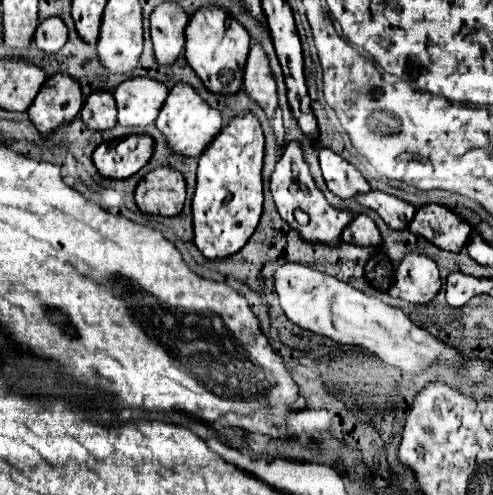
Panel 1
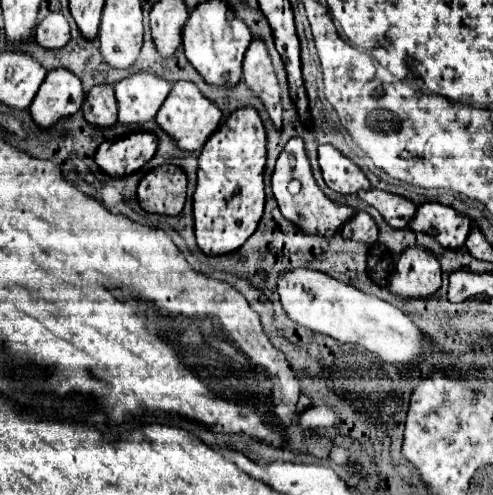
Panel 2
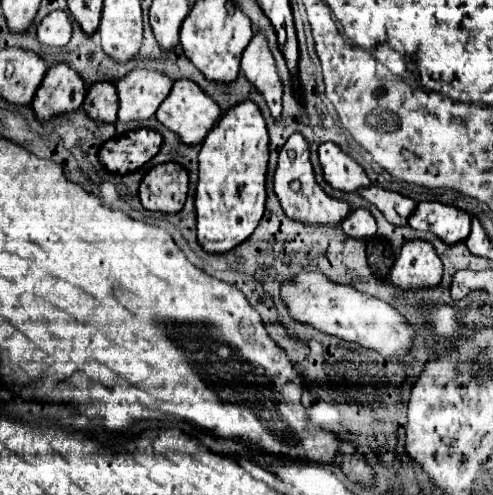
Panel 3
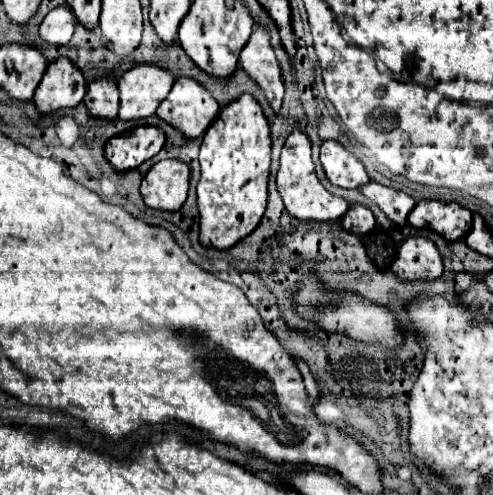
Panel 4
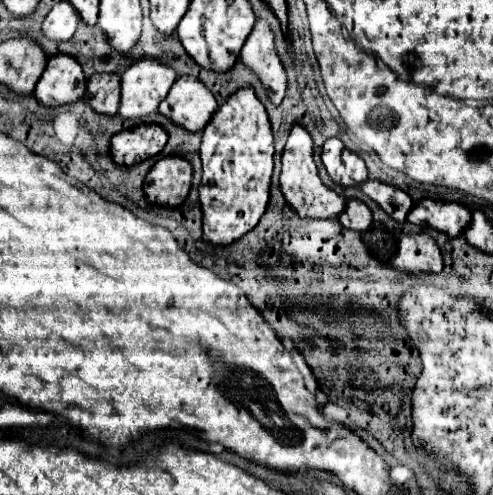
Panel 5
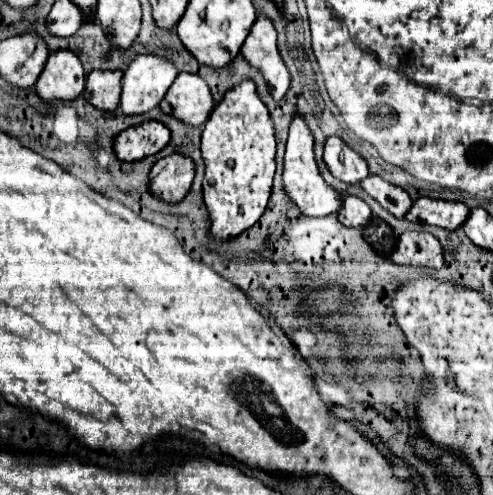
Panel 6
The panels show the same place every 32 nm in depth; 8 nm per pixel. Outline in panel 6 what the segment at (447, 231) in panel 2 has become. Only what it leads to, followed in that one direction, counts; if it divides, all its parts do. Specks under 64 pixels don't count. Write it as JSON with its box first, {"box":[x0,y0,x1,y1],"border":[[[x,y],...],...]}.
{"box":[406,198,468,230],"border":[[[418,198],[406,214],[410,222],[424,222],[434,224],[446,230],[456,230],[468,218],[468,206],[462,202],[448,202],[448,200],[434,200],[434,198]]]}

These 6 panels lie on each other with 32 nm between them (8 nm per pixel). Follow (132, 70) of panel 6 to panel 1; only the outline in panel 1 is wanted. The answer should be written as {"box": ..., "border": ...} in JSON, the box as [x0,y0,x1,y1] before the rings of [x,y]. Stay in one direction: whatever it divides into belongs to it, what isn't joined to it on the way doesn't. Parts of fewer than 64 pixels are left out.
{"box":[114,76,170,126],"border":[[[134,76],[116,86],[114,98],[118,106],[118,124],[146,126],[152,124],[168,96],[170,88],[150,76]]]}

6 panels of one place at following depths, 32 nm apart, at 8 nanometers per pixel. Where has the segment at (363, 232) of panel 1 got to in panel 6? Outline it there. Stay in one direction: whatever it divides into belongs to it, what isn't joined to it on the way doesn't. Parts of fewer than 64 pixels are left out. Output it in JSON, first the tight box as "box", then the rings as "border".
{"box":[338,196,370,226],"border":[[[344,196],[344,206],[338,212],[338,220],[344,226],[366,226],[370,220],[370,208],[362,198]]]}

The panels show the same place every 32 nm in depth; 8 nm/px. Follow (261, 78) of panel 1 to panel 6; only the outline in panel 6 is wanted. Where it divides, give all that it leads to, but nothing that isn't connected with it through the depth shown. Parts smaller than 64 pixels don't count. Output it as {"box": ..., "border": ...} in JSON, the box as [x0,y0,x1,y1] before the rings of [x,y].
{"box":[240,12,292,100],"border":[[[262,12],[258,14],[240,52],[252,66],[260,68],[260,72],[264,74],[264,78],[270,86],[272,98],[280,100],[288,92],[292,80],[290,80],[290,72],[278,52],[278,32],[276,32],[272,20],[268,20]]]}

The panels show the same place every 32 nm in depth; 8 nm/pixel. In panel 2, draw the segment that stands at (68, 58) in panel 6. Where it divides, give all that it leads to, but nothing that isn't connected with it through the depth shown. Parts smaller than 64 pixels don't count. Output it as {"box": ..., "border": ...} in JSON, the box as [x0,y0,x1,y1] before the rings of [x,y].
{"box":[30,68,84,128],"border":[[[56,68],[48,72],[38,94],[30,104],[32,118],[38,126],[48,128],[56,120],[72,116],[84,102],[84,90],[80,78],[68,68]]]}

